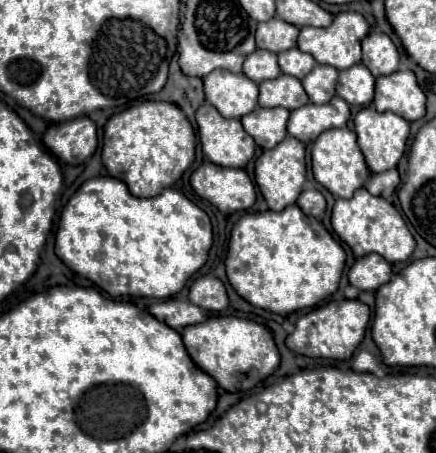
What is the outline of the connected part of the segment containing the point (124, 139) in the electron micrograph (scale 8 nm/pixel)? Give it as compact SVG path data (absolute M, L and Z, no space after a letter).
M140 102L124 112L114 114L106 126L104 126L104 138L102 138L102 162L104 168L112 178L118 178L124 182L130 190L130 194L138 198L152 198L158 196L164 188L172 186L176 180L182 178L182 174L190 168L194 162L196 152L196 136L194 130L184 116L184 112L176 104L168 102Z

